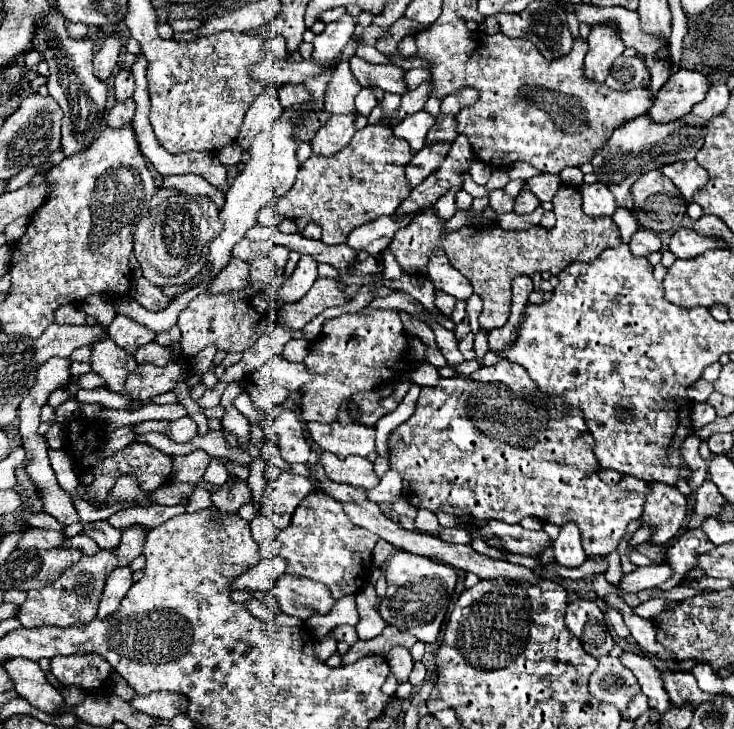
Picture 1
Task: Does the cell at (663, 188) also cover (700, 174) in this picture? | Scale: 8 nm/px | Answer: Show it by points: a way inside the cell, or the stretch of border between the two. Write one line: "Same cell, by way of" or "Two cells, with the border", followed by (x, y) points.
Two cells, with the border (661, 170), (665, 177), (673, 181), (681, 195), (685, 198), (685, 201), (688, 202)

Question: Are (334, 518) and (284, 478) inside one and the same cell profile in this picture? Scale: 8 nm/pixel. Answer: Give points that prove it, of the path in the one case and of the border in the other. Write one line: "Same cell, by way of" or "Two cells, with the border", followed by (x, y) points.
Two cells, with the border (278, 530), (286, 529), (290, 525), (293, 513), (299, 506), (299, 503), (314, 490)

